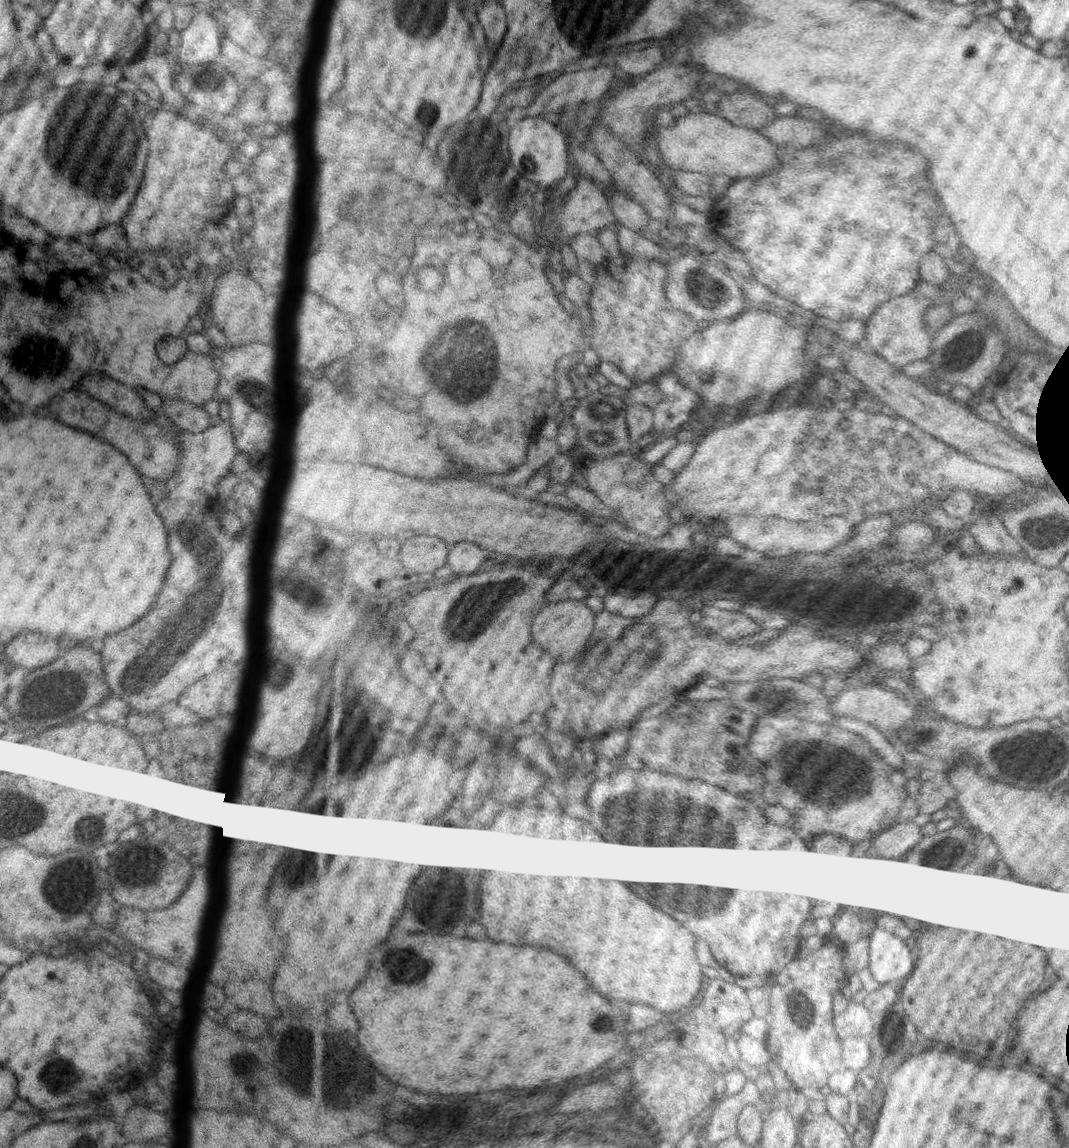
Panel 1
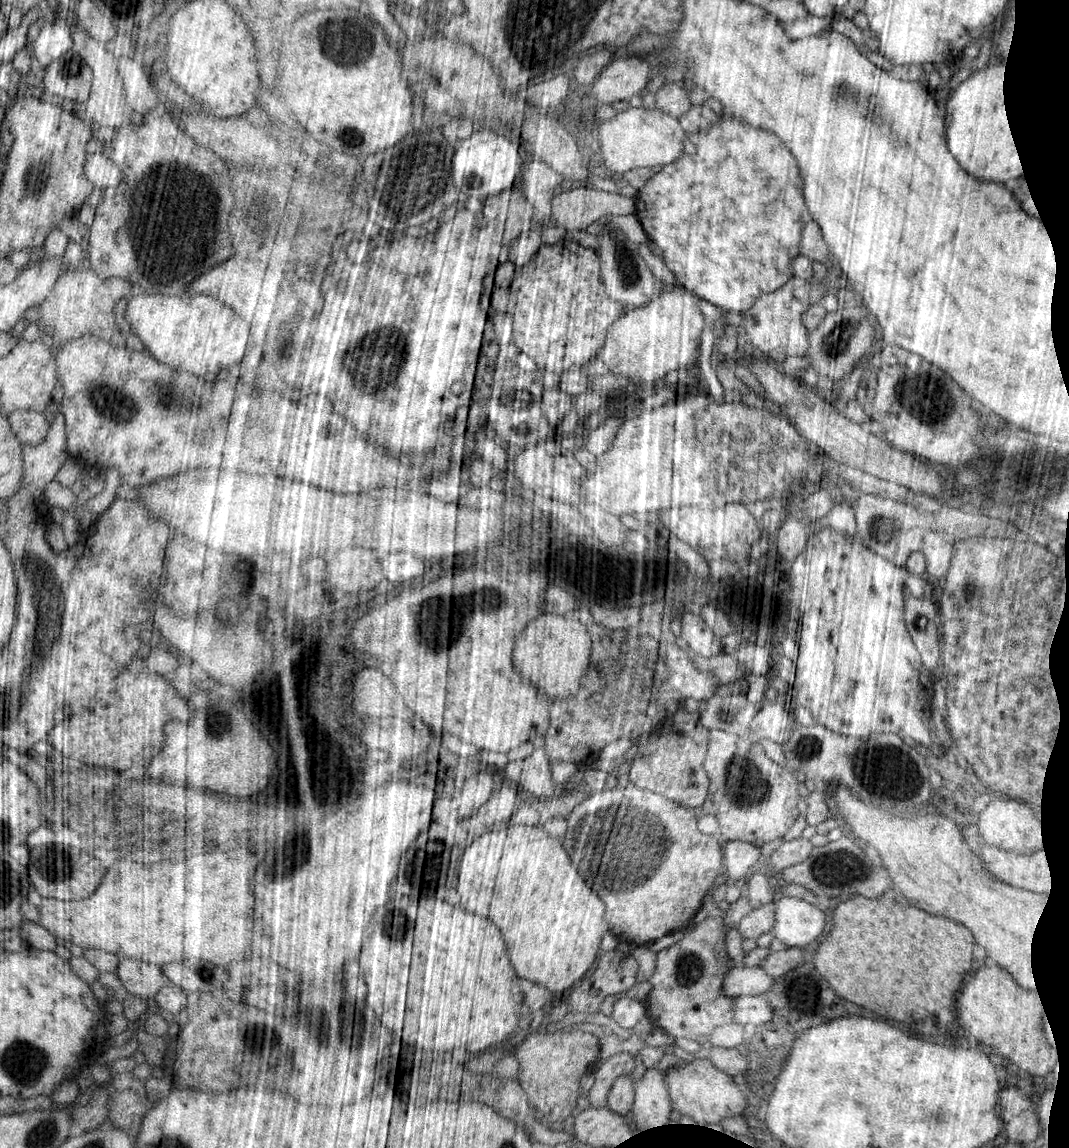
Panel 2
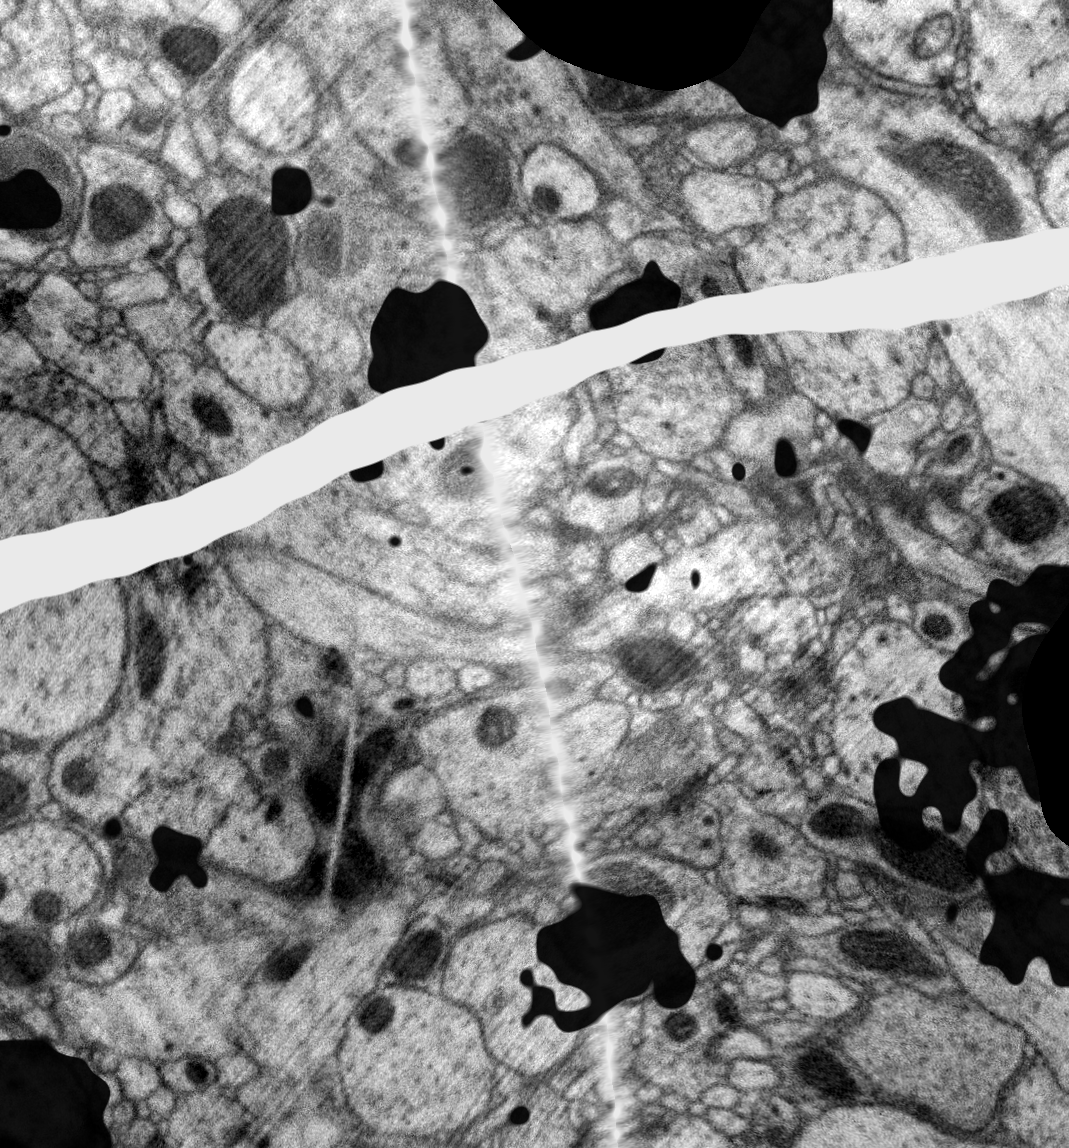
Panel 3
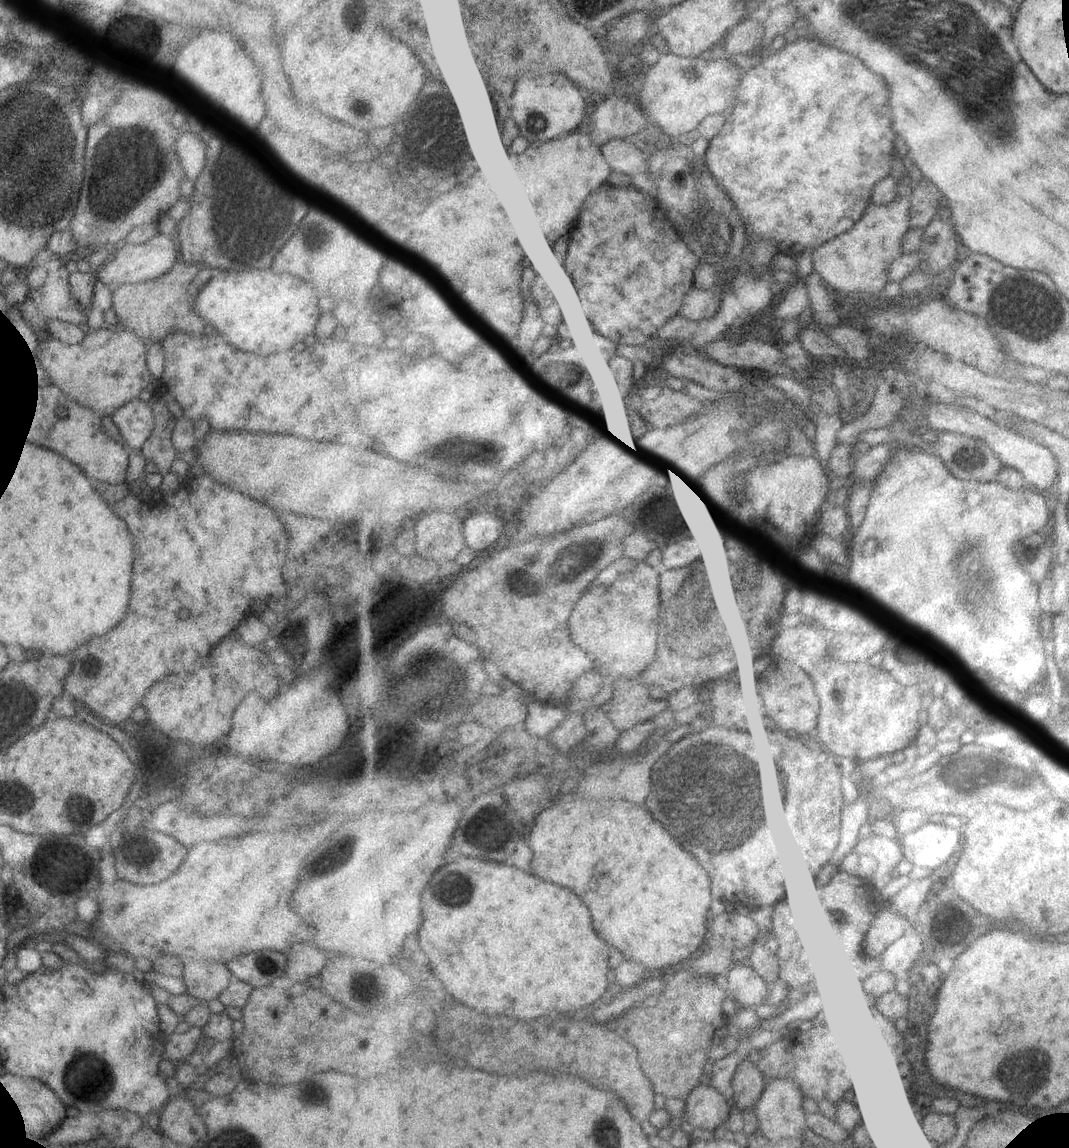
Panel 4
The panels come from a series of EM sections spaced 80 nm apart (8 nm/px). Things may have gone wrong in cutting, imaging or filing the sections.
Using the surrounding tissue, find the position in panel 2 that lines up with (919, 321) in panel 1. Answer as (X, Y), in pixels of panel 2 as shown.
(790, 317)

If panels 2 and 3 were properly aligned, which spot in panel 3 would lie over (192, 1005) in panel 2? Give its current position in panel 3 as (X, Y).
(181, 1103)

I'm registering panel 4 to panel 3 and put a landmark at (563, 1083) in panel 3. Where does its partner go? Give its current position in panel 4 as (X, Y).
(693, 974)

